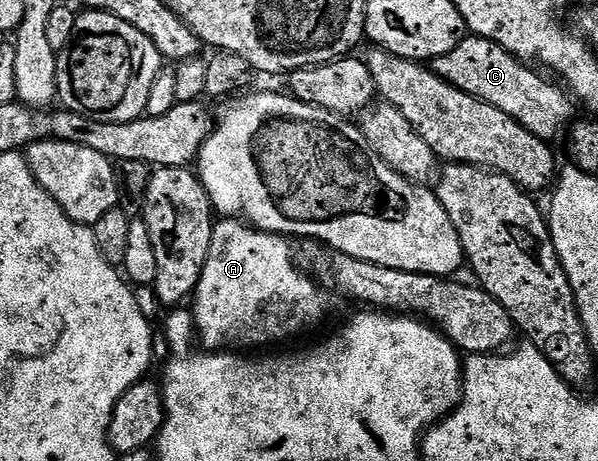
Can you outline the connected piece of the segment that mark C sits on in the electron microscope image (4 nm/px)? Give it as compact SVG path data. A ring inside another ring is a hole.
M464 36L463 41L449 51L449 55L435 58L433 68L437 76L445 79L445 83L497 107L497 111L505 111L505 115L521 123L521 127L533 131L533 135L542 141L551 143L554 137L562 138L576 116L576 102L562 84L484 37Z

